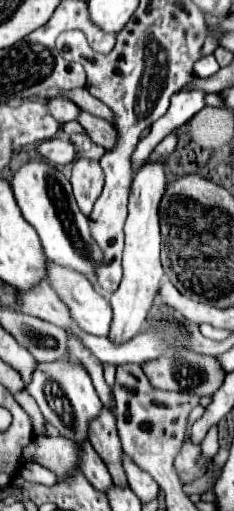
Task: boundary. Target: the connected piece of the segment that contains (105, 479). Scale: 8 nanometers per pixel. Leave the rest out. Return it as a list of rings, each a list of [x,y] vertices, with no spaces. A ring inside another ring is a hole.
[[[79,442],[77,446],[81,446],[81,472],[97,490],[105,492],[111,486],[111,474],[109,470],[105,470],[105,462],[97,458],[97,452],[93,450],[91,442]]]

